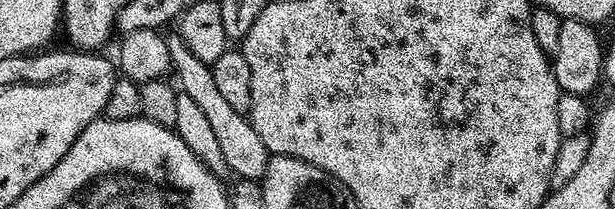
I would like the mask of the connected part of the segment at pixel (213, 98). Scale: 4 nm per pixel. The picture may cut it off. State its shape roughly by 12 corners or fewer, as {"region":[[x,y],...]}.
{"region":[[166,39],[182,95],[217,133],[228,173],[262,181],[272,155],[219,93],[210,64]]}

